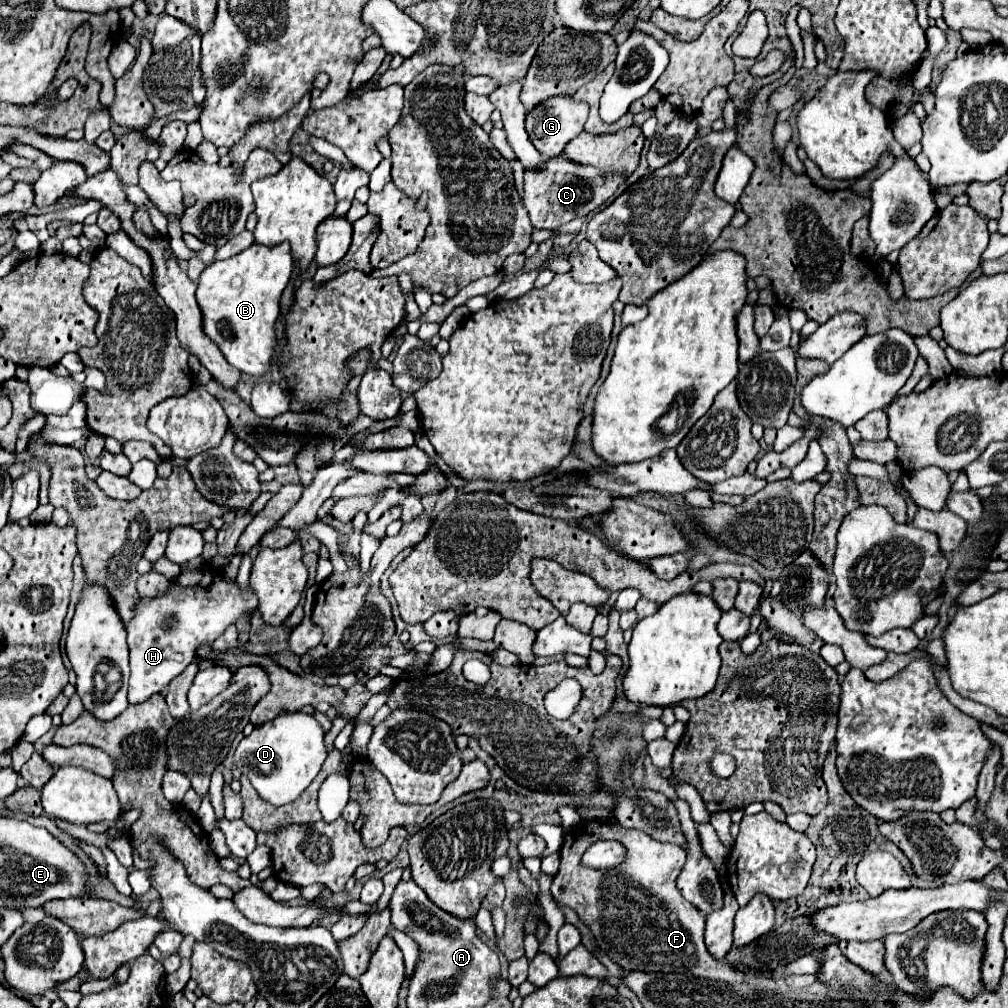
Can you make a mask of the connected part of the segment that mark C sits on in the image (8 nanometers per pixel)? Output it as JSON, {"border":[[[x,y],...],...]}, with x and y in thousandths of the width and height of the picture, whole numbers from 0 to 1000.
{"border":[[[556,154],[556,156],[544,158],[536,170],[522,170],[518,199],[532,227],[550,229],[571,215],[583,215],[589,209],[593,209],[609,193],[613,184],[619,180],[621,178],[617,174],[611,174],[611,176],[607,174],[601,180],[595,176],[593,168],[585,164],[567,162]]]}

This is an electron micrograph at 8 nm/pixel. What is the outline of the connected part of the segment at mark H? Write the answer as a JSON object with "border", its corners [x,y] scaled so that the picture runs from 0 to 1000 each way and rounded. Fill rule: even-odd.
{"border":[[[204,559],[198,564],[183,566],[171,574],[169,586],[163,592],[141,594],[137,598],[135,612],[125,624],[129,644],[129,697],[143,697],[153,688],[163,686],[167,678],[192,656],[198,638],[214,636],[238,610],[254,604],[252,586],[240,586],[234,578],[226,578],[220,568],[222,566],[212,566]]]}

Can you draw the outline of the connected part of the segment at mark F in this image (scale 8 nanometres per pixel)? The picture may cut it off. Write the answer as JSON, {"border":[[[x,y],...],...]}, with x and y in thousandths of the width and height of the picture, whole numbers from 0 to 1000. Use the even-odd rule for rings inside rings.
{"border":[[[575,814],[565,824],[560,826],[560,836],[556,840],[556,860],[548,872],[548,890],[558,898],[573,906],[573,910],[585,920],[595,941],[621,963],[657,963],[657,965],[687,965],[688,969],[698,969],[706,973],[730,975],[740,973],[742,977],[770,983],[770,975],[764,969],[750,969],[750,965],[738,965],[738,959],[730,961],[722,955],[710,953],[698,938],[698,908],[677,890],[671,880],[671,870],[675,868],[681,854],[681,844],[667,836],[655,836],[635,822],[621,822],[613,816],[595,814]],[[591,834],[615,834],[621,840],[621,856],[611,862],[579,862],[575,858],[577,846]]]}

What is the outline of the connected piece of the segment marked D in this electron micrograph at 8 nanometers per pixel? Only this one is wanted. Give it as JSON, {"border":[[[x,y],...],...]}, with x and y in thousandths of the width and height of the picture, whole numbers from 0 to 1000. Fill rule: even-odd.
{"border":[[[280,707],[272,715],[252,721],[250,729],[240,733],[232,747],[232,761],[248,773],[256,789],[270,799],[290,797],[315,769],[325,743],[321,741],[321,725],[312,709]]]}

